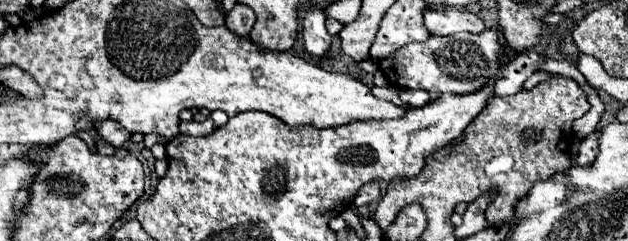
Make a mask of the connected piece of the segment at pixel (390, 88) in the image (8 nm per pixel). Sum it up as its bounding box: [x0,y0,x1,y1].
[371,84,404,106]

